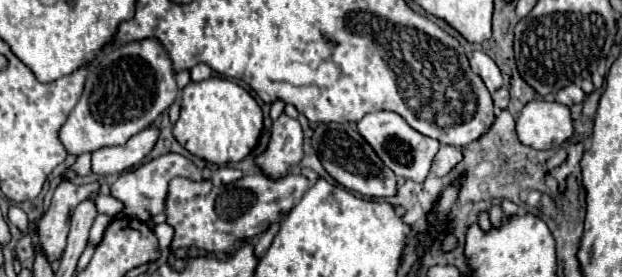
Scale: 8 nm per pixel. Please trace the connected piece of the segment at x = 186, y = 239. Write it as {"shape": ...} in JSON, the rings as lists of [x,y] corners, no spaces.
{"shape":[[[255,174],[225,186],[213,186],[209,180],[193,182],[187,178],[173,178],[165,208],[167,222],[175,228],[171,250],[197,246],[207,252],[233,254],[235,242],[249,242],[269,224],[279,222],[303,198],[307,188],[309,180],[297,174],[287,174],[281,180]]]}

